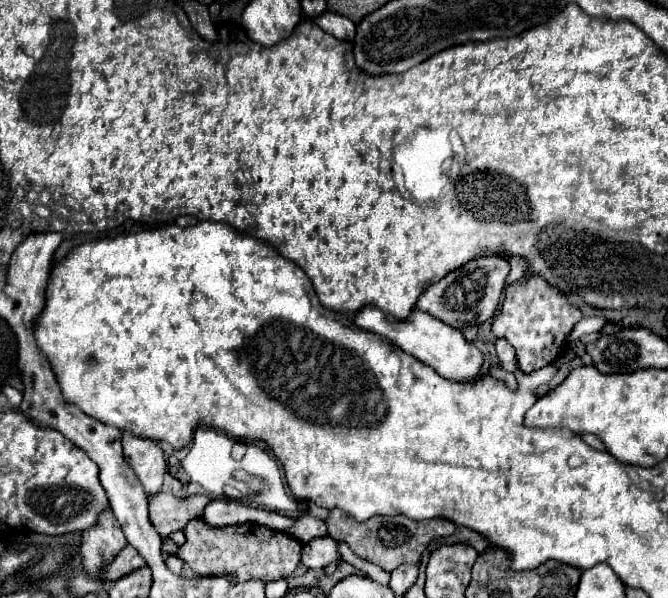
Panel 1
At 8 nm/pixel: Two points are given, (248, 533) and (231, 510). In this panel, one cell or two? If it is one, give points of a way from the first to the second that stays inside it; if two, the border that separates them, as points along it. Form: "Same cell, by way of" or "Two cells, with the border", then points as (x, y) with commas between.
Two cells, with the border (203, 517), (203, 520), (209, 526), (217, 528), (253, 523), (275, 529), (279, 532), (286, 531)

